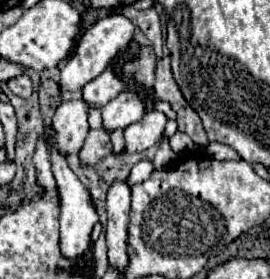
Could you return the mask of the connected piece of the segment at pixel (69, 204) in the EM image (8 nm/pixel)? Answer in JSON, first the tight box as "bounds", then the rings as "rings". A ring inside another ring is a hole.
{"bounds":[49,137,97,259],"rings":[[[49,137],[49,155],[51,155],[51,169],[53,169],[53,175],[55,175],[55,181],[59,187],[59,195],[61,195],[61,217],[59,217],[59,221],[61,221],[61,253],[67,259],[77,259],[91,245],[89,235],[91,235],[93,225],[97,223],[97,215],[95,215],[95,209],[91,207],[91,199],[89,199],[85,187],[79,183],[75,173],[67,167],[65,155],[61,155],[61,151],[55,147],[51,137]]]}

